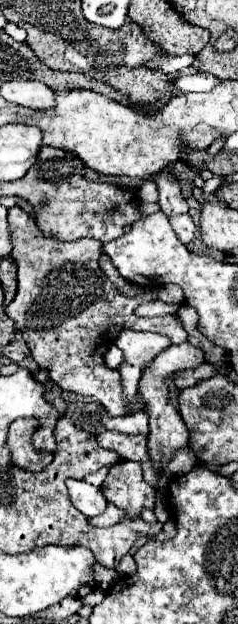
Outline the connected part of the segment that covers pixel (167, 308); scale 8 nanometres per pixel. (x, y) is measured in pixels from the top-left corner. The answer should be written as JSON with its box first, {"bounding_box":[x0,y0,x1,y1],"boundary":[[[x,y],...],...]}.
{"bounding_box":[137,301,179,317],"boundary":[[[151,301],[141,307],[137,307],[139,317],[163,317],[163,315],[177,315],[179,305],[165,303],[165,301]]]}

